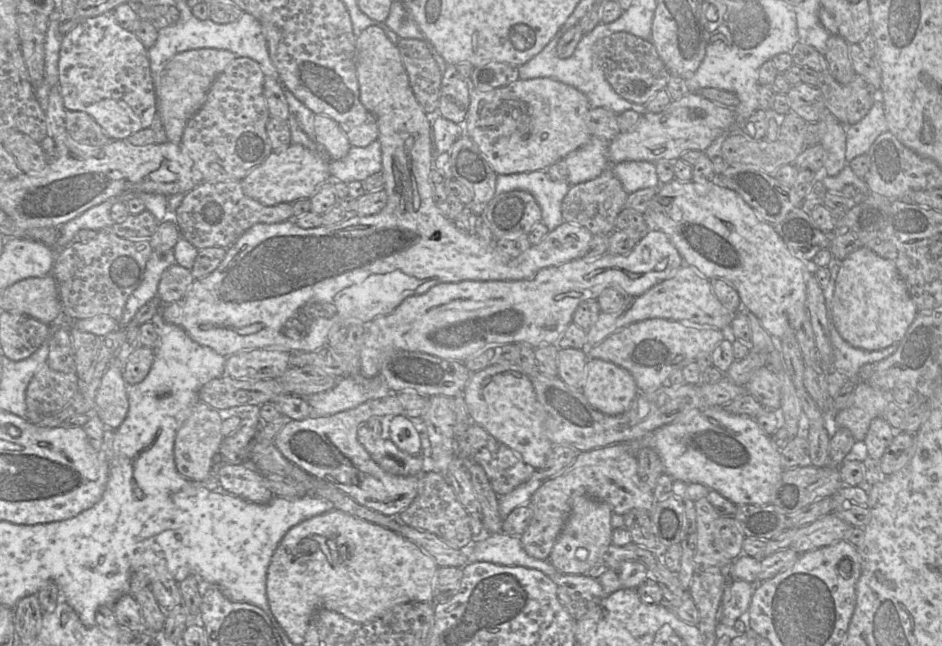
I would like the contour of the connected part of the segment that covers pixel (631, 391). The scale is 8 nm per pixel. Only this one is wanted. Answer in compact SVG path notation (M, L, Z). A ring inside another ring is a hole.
M588 358L582 393L592 407L607 415L624 413L639 389L629 371L596 358Z

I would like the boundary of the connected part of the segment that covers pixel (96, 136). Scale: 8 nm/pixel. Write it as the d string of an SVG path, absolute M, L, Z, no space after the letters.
M67 110L66 128L72 139L83 145L102 146L110 140L100 125L83 111Z

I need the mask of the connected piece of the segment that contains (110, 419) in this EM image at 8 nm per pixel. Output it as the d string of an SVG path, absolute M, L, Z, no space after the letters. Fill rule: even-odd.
M114 358L107 366L96 392L93 412L106 427L116 430L128 413L123 366Z

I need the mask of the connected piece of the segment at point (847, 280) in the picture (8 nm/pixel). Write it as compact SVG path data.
M864 246L842 262L832 299L832 315L841 337L850 345L874 351L900 343L918 311L896 265Z

